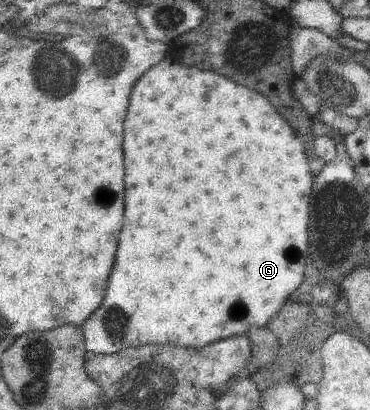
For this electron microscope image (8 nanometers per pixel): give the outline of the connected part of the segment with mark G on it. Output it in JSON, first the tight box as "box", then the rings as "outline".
{"box":[80,55,314,354],"outline":[[[167,55],[160,63],[146,71],[132,91],[128,115],[124,121],[124,169],[124,227],[118,243],[114,271],[108,283],[108,293],[100,307],[91,313],[80,327],[88,352],[115,354],[128,348],[160,343],[201,348],[232,336],[250,335],[254,328],[266,326],[291,302],[293,291],[296,291],[305,280],[305,262],[308,255],[308,201],[314,175],[308,167],[308,157],[304,155],[304,149],[300,147],[300,141],[296,139],[294,131],[260,93],[248,87],[240,87],[234,81],[220,77],[214,70],[206,71],[200,70],[198,66],[187,66]]]}

